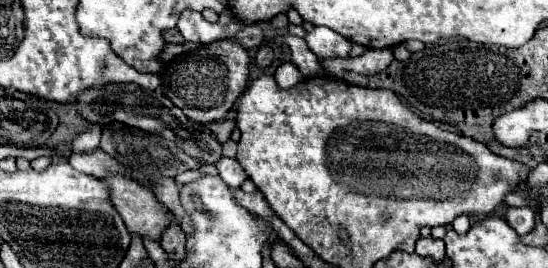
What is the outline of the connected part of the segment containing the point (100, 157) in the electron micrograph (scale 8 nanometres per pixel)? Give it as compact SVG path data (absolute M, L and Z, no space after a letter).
M100 148L96 152L92 152L92 154L70 154L68 162L72 164L74 170L90 174L94 178L104 178L108 172L124 174L122 166Z

